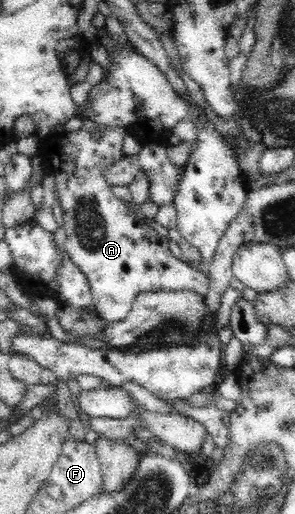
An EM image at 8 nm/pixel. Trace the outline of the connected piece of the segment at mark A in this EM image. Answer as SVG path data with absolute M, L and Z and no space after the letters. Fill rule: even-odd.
M82 117L82 119L83 124L78 131L58 131L44 137L39 144L37 156L42 158L43 164L48 168L45 177L53 180L54 196L59 198L64 220L63 228L67 235L64 248L70 256L70 261L88 280L94 312L108 323L122 322L130 314L133 301L141 293L149 291L192 291L205 298L210 289L209 278L202 272L198 272L196 268L191 268L176 259L169 250L170 241L160 237L154 228L139 221L130 206L125 205L122 199L112 193L114 187L104 177L106 168L110 168L112 164L125 157L122 144L127 135L126 129L104 127L88 117ZM95 128L101 131L101 139L96 140L92 137L92 130Z

